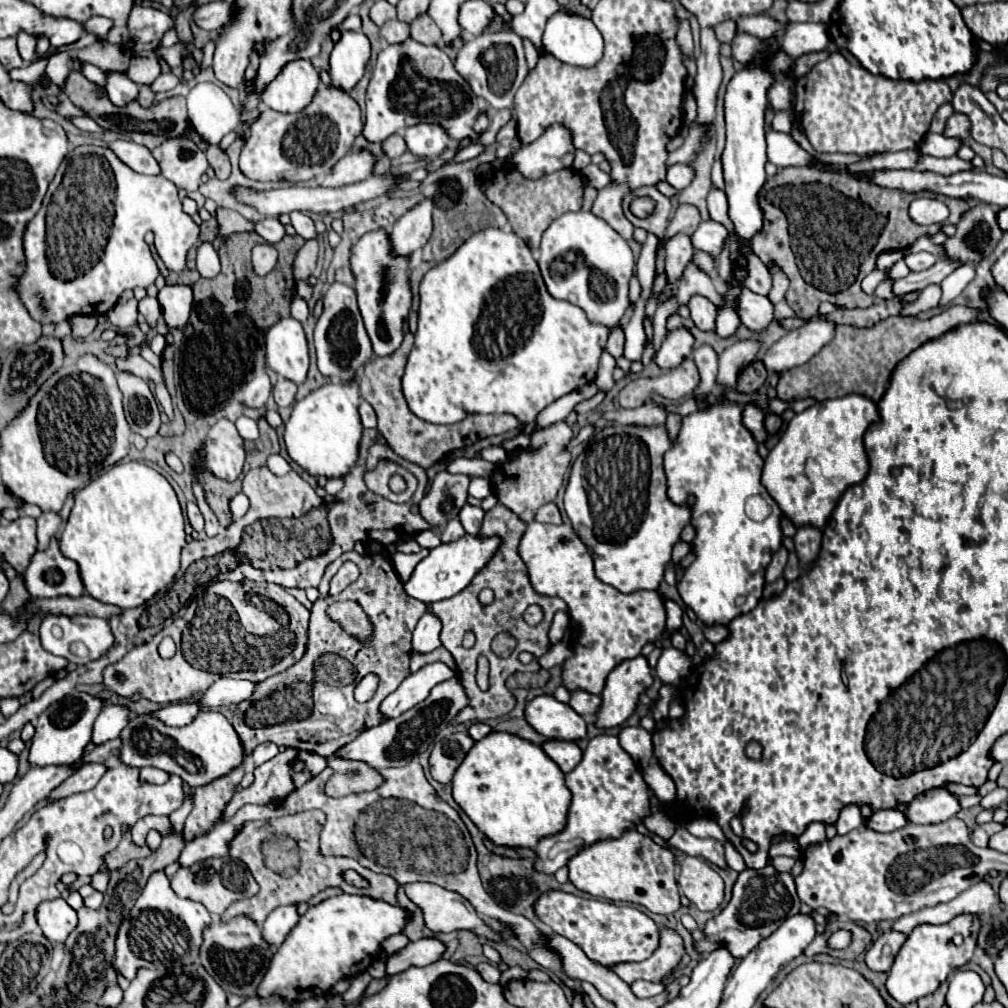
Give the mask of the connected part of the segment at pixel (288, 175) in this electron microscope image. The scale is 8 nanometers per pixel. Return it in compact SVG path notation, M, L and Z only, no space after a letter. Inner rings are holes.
M319 86L313 102L299 114L281 114L265 108L251 126L249 140L239 156L241 172L257 182L307 182L325 176L351 150L353 140L361 134L363 122L357 102L341 88ZM315 130L315 150L313 150Z

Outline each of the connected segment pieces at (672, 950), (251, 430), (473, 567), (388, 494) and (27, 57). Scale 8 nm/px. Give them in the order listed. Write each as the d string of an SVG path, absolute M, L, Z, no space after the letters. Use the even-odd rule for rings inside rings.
M661 928L659 948L653 952L651 958L637 964L617 964L613 966L613 972L625 982L633 982L639 978L649 982L659 982L679 964L683 954L685 954L683 940L677 936L677 932Z
M239 416L235 426L237 426L241 438L245 438L245 440L257 440L259 438L259 430L257 430L257 422L255 420L251 420L247 416Z
M465 534L455 542L441 544L433 548L429 556L417 564L413 576L409 578L409 582L405 582L405 592L425 604L451 598L469 586L469 582L493 560L493 554L497 554L499 548L501 548L501 538L481 536L481 534Z
M383 460L373 470L369 470L365 474L365 484L371 492L375 492L375 494L379 494L379 496L383 496L391 502L407 502L417 488L417 480L407 480L407 490L405 492L401 492L401 494L391 492L389 486L387 486L387 480L383 480Z
M21 32L21 34L17 36L19 54L21 54L21 58L23 58L25 62L31 62L31 60L37 60L37 58L39 58L39 54L35 52L35 42L37 42L37 38L35 38L35 36L29 36L29 34L25 34L25 32Z

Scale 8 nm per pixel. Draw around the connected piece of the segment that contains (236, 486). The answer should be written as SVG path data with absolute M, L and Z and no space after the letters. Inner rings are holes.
M201 474L201 482L205 488L205 496L207 502L211 506L211 510L215 512L215 516L219 518L219 524L223 528L227 528L231 524L231 510L229 510L229 502L235 494L241 492L241 482L243 478L237 478L235 482L223 482L211 474Z

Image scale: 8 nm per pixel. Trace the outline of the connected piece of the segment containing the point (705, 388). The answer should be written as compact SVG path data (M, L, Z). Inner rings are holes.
M701 346L697 350L693 350L693 360L699 368L699 374L701 374L701 386L695 390L695 394L701 398L709 392L713 392L717 386L715 386L715 376L717 376L717 352L711 348L711 346Z

